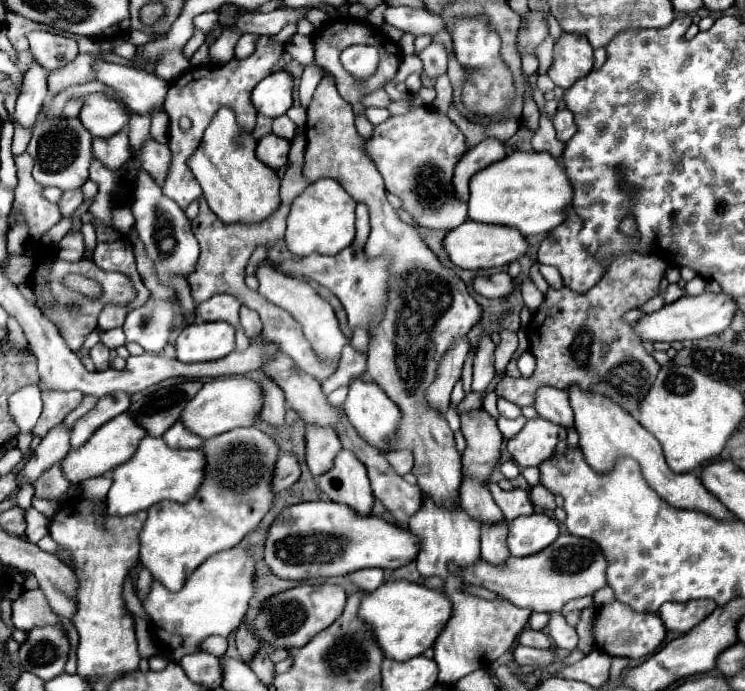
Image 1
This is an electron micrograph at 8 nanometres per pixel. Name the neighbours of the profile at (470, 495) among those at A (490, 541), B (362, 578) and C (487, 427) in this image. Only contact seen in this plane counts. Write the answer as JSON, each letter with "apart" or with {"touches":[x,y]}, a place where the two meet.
{"A":{"touches":[493,523]},"B":"apart","C":{"touches":[475,477]}}

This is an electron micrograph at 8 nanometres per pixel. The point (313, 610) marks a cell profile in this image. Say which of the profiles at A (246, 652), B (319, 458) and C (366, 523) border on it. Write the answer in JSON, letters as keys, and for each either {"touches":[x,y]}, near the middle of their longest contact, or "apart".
{"A":{"touches":[254,633]},"B":"apart","C":{"touches":[309,581]}}

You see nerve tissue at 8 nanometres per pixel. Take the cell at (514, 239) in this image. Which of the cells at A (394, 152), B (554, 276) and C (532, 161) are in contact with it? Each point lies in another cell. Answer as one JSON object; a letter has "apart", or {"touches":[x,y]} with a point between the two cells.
{"A":{"touches":[458,225]},"B":"apart","C":{"touches":[499,225]}}

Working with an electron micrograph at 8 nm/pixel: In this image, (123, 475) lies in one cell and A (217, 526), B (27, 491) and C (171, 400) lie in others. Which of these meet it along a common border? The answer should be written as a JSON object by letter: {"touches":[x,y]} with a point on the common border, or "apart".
{"A":{"touches":[198,489]},"B":"apart","C":{"touches":[154,435]}}

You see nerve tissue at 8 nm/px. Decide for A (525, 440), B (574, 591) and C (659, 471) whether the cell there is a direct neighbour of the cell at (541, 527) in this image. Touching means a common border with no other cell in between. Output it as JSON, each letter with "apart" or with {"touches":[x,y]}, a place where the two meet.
{"A":"apart","B":{"touches":[536,551]},"C":"apart"}

